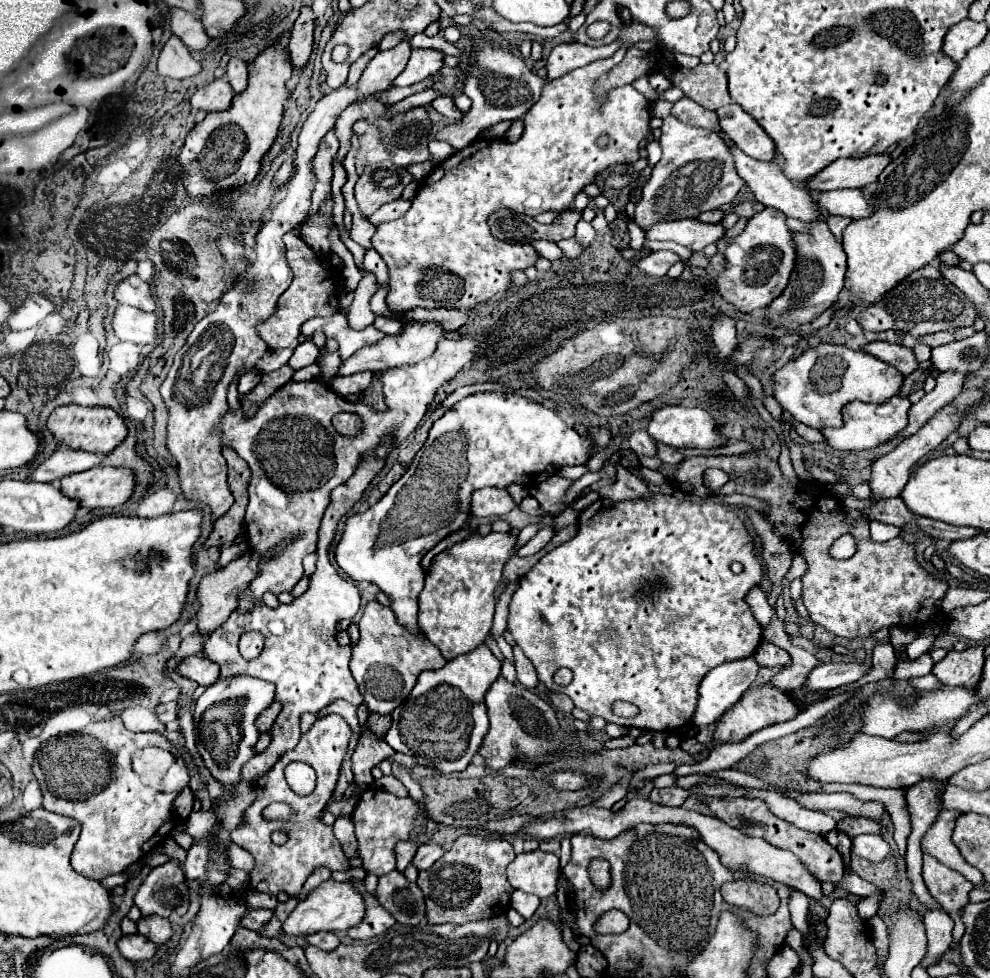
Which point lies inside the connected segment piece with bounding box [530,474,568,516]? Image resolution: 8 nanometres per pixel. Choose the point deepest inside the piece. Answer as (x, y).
(549, 494)

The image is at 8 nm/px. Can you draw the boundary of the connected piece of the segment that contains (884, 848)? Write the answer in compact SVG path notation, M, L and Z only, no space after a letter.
M860 834L851 839L851 851L861 858L878 863L890 856L890 846L878 834Z

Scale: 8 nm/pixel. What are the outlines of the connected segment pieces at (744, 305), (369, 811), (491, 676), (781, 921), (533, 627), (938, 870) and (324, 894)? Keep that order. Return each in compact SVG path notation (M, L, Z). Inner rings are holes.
M764 208L762 212L754 214L744 232L738 234L738 244L746 252L746 268L726 264L724 272L716 276L718 292L726 302L730 302L738 312L750 314L756 308L766 308L774 298L782 294L788 284L788 276L794 268L794 242L792 234L786 226L786 216L776 208Z
M364 790L360 794L358 806L352 812L352 822L354 822L354 832L358 838L358 850L362 858L362 868L376 874L384 876L394 870L396 866L396 856L394 856L394 846L400 840L408 840L412 832L412 824L424 818L424 810L412 800L412 798L398 798L390 792L384 790Z
M480 644L480 648L474 648L472 652L468 652L464 656L456 656L454 660L450 660L440 670L420 672L412 692L408 694L408 700L404 700L404 704L400 704L390 714L392 716L392 728L386 734L386 742L398 754L408 756L422 766L430 766L430 760L432 760L434 768L442 774L464 770L472 762L474 754L478 752L478 748L480 748L480 744L482 744L482 740L488 732L490 722L488 722L488 716L486 716L484 694L486 694L488 686L492 686L492 682L496 682L496 678L500 676L500 668L502 668L502 664L490 652L490 648L486 644Z
M772 882L772 886L776 888L778 896L780 896L780 906L776 910L776 914L772 916L758 916L750 910L734 910L736 914L742 914L746 918L746 924L758 932L758 944L760 950L764 954L764 958L770 958L782 944L786 938L786 932L792 928L790 922L790 910L788 910L788 896L790 896L790 888L786 884L780 882Z
M654 494L650 500L634 500L634 502L620 502L614 506L606 506L604 500L600 500L598 510L596 502L588 506L582 512L582 520L578 520L578 536L570 540L568 544L562 544L548 552L524 578L520 578L518 590L512 594L512 600L508 604L508 630L516 642L516 646L522 648L522 652L530 658L538 672L538 680L552 692L566 694L576 708L584 710L586 714L600 716L606 722L614 722L626 728L642 728L652 732L670 732L686 722L690 722L696 702L698 702L698 686L702 678L718 664L736 660L736 658L748 658L756 652L762 640L762 628L754 620L748 604L744 602L744 596L752 586L758 586L762 580L762 564L754 556L754 546L750 540L742 540L742 522L736 520L736 514L730 512L728 506L714 504L714 502L694 503L688 500L677 504L675 497ZM732 562L740 562L744 570L740 574L734 574L730 570ZM558 668L570 668L572 670L572 682L570 686L558 686L552 676ZM616 700L630 702L638 708L638 714L634 718L620 718L612 712L612 704Z
M924 856L922 876L934 900L952 916L954 920L952 938L954 938L954 944L958 944L964 934L964 922L960 920L960 908L964 908L964 904L970 902L968 894L972 892L974 884L968 882L960 872L950 870L948 866L940 864L932 856Z
M330 878L320 888L314 888L308 894L308 898L298 902L296 910L288 916L288 920L282 924L282 928L284 928L284 932L288 932L292 936L312 934L312 932L320 932L320 930L338 932L338 930L348 930L348 928L360 924L360 920L364 916L366 916L366 902L364 902L364 896L356 890L356 886L348 880L336 882Z

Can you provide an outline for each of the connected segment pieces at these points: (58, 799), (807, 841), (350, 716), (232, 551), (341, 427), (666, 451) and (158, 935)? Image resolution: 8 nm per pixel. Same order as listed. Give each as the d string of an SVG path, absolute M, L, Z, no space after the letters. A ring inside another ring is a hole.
M116 718L90 723L82 732L70 736L58 736L48 740L38 750L38 762L42 766L44 784L44 810L62 816L76 818L82 824L80 840L72 852L72 868L88 878L108 878L122 874L130 864L138 862L150 848L160 844L174 828L172 804L174 798L190 784L188 764L180 756L178 748L158 732L134 734L124 728ZM178 764L178 780L168 780L172 766Z
M710 798L710 800L706 800L706 804L708 804L708 808L712 810L712 814L716 818L720 818L722 822L726 822L726 824L742 830L746 836L758 836L758 838L764 838L770 844L778 846L778 848L792 850L802 860L802 864L814 876L820 878L820 882L828 882L828 880L834 882L834 884L840 882L840 878L844 874L844 860L842 860L840 852L834 846L830 846L824 836L800 830L794 824L790 824L790 822L780 820L778 816L774 816L768 810L766 802L762 802L762 800L750 800L750 798L734 798L734 800L728 800L728 798Z
M338 699L335 700L331 705L328 707L322 709L320 712L316 714L317 719L320 719L328 714L331 713L338 713L339 715L342 715L342 717L347 721L350 728L353 732L360 735L361 733L361 726L357 718L357 707L350 704L349 702L346 702L345 700Z
M241 543L239 545L231 545L229 547L225 547L220 551L220 558L218 560L218 564L224 568L228 562L235 560L242 556L242 554L247 550L247 543Z
M336 414L334 416L334 428L344 434L344 436L354 436L358 430L360 430L360 416L354 416L354 414Z
M658 444L656 448L656 456L664 462L664 464L680 464L684 460L684 456L680 454L680 450L672 448L672 446L666 446L666 444Z
M150 916L150 918L142 918L138 924L138 932L142 936L146 936L150 942L154 944L164 944L172 938L172 924L166 918L158 918L158 916Z

